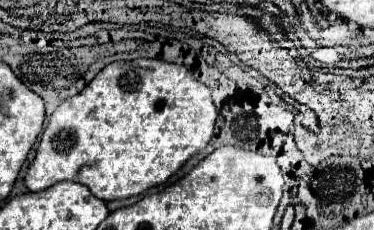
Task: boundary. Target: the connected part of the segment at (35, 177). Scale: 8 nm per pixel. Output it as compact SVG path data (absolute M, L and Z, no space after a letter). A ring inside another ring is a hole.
M157 60L157 68L141 68L131 62L111 62L77 96L67 98L53 112L41 134L35 160L27 168L25 186L31 192L39 192L57 182L71 180L87 186L93 196L105 202L141 194L151 186L163 184L193 154L203 150L213 136L215 120L217 108L211 100L211 90L203 82L195 80L185 66L163 60Z

